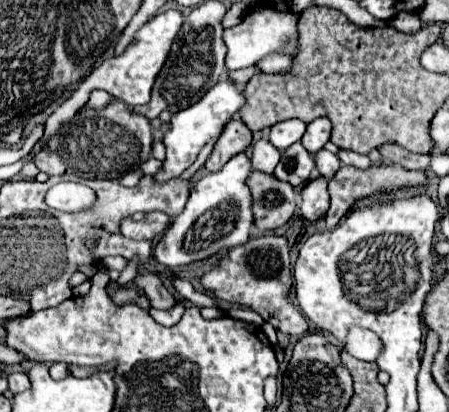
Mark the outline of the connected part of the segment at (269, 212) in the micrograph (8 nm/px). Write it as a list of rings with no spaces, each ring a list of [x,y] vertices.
[[[254,171],[248,179],[248,187],[254,199],[252,211],[256,227],[276,229],[290,221],[296,209],[296,193],[294,187],[290,187],[290,183],[282,183],[274,175]]]

